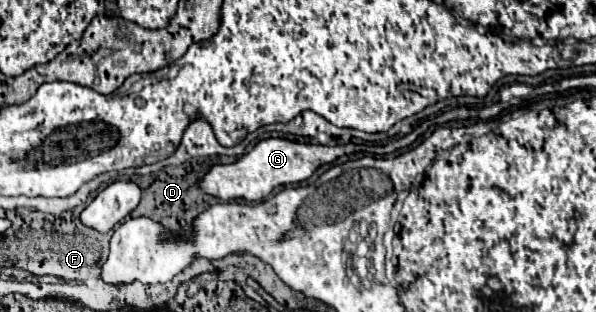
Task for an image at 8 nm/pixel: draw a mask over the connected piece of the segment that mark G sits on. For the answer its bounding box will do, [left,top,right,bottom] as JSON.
[198,138,350,202]

